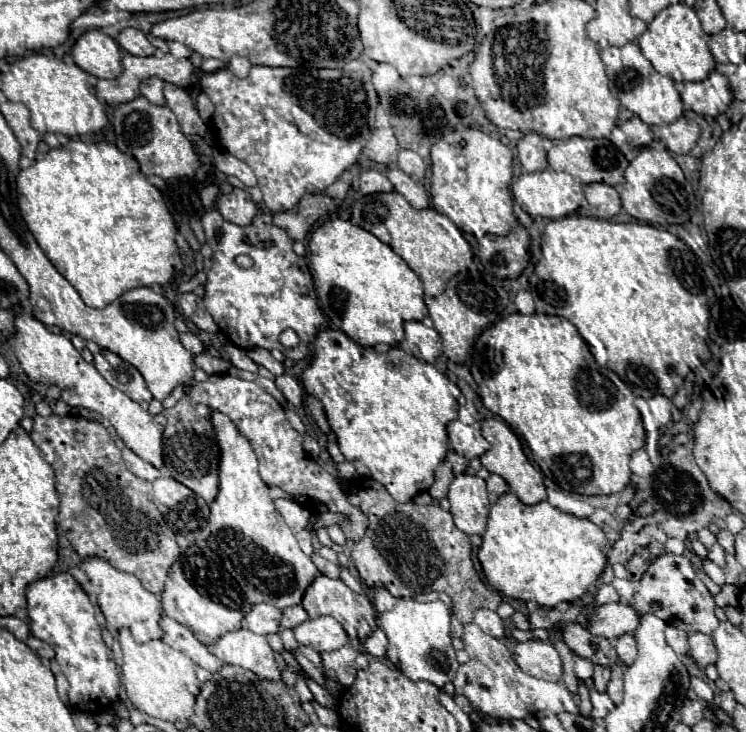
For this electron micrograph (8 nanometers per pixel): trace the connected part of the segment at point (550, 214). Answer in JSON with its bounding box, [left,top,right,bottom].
[512,170,586,218]

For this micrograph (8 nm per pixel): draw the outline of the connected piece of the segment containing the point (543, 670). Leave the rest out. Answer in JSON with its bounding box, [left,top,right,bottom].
[514,640,562,682]

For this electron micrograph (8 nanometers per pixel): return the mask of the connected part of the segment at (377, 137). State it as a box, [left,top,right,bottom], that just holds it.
[364,126,398,166]

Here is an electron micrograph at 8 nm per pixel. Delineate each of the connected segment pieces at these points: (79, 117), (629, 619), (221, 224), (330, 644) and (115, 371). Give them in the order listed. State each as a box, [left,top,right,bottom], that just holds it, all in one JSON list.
[[2,54,108,137],[586,604,638,638],[202,208,324,360],[294,616,348,652],[94,350,152,410]]

